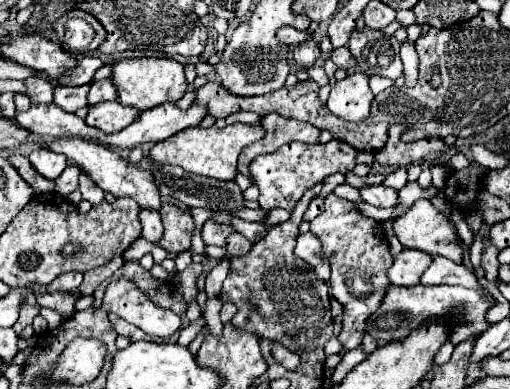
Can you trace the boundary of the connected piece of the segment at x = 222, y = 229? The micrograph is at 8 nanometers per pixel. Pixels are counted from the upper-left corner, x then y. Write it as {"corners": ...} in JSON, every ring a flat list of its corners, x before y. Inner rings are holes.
{"corners":[[207,221,203,225,203,241,207,245,217,245,217,247,225,247,225,239,233,233,235,229,231,225,225,225,225,223,217,223,217,221]]}

